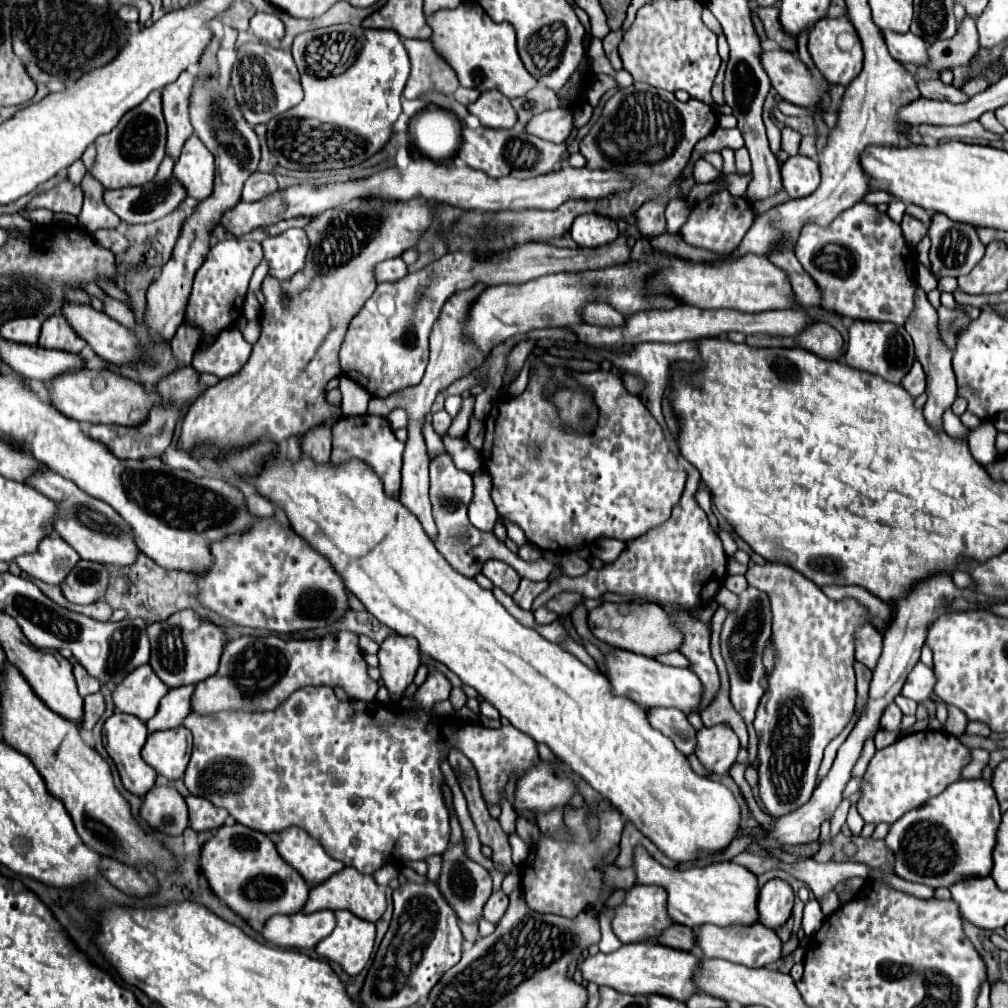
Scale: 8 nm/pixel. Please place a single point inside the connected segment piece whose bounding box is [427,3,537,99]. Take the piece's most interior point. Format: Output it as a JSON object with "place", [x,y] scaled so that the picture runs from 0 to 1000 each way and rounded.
{"place":[479,52]}

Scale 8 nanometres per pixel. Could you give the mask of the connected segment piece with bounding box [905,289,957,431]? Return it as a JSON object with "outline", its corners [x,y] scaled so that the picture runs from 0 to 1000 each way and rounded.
{"outline":[[[912,287],[912,299],[908,301],[904,314],[900,316],[898,326],[906,334],[910,358],[916,362],[916,368],[920,372],[920,388],[918,388],[920,400],[916,404],[916,412],[928,428],[936,428],[936,410],[949,396],[949,380],[947,380],[947,370],[943,366],[943,352],[945,350],[941,346],[936,346],[936,342],[932,342],[932,338],[928,338],[928,311],[930,309],[922,303],[918,291]]]}

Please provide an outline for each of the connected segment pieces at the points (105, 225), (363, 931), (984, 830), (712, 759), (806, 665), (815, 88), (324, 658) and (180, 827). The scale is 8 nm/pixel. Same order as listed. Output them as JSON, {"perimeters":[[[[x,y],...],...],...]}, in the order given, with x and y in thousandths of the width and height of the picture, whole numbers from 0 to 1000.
{"perimeters":[[[[90,174],[82,176],[82,189],[84,189],[84,201],[82,209],[78,211],[78,225],[86,231],[94,231],[96,227],[116,227],[120,223],[120,217],[104,203],[102,199],[102,186],[98,180],[94,180]]],[[[332,906],[334,918],[328,928],[318,932],[313,939],[316,949],[332,953],[342,965],[354,967],[366,953],[372,936],[372,916],[360,914],[350,906]]],[[[951,773],[932,791],[920,795],[920,799],[888,814],[878,834],[890,850],[888,866],[892,870],[932,882],[955,870],[977,870],[983,866],[991,818],[993,805],[985,781],[975,773]]],[[[709,719],[707,723],[697,721],[691,725],[689,749],[703,767],[723,769],[723,763],[731,753],[731,745],[733,733],[725,721]]],[[[761,559],[759,563],[749,561],[743,563],[739,572],[745,582],[763,590],[767,606],[765,634],[771,646],[771,660],[761,674],[761,686],[755,691],[751,713],[747,719],[753,733],[753,791],[761,807],[773,813],[781,807],[791,805],[805,793],[811,779],[811,765],[816,753],[816,745],[844,713],[848,701],[846,628],[858,616],[856,612],[852,612],[852,608],[856,608],[856,602],[848,594],[826,596],[807,576],[783,563],[769,559]]],[[[767,49],[755,53],[755,64],[765,78],[765,86],[783,102],[793,106],[811,104],[816,90],[824,88],[824,82],[809,78],[801,66],[783,51]]],[[[336,626],[303,636],[283,636],[275,630],[225,636],[215,668],[193,680],[189,703],[197,709],[211,709],[217,705],[273,705],[289,688],[307,680],[340,682],[348,693],[362,697],[372,693],[374,678],[364,670],[364,658],[352,628]]],[[[152,781],[140,799],[140,811],[162,828],[180,828],[186,816],[186,797],[172,781]]]]}

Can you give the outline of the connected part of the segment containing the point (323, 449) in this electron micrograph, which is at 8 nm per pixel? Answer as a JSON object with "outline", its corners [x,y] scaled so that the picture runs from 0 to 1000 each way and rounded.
{"outline":[[[318,422],[305,428],[299,438],[299,447],[316,459],[324,459],[329,447],[329,427]]]}

